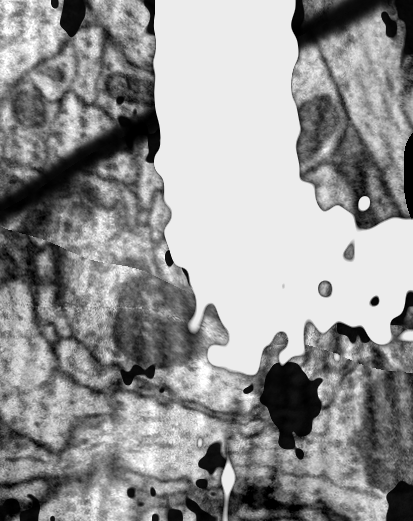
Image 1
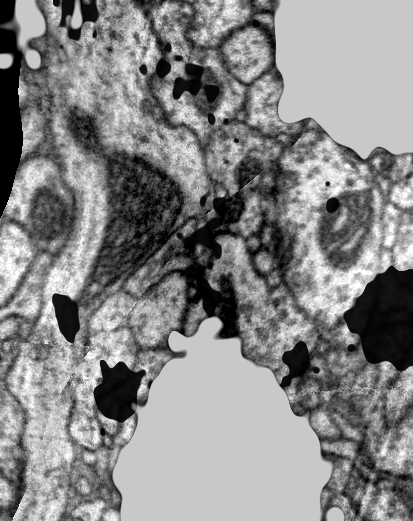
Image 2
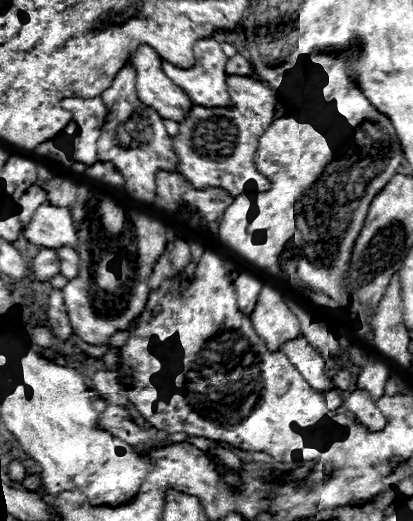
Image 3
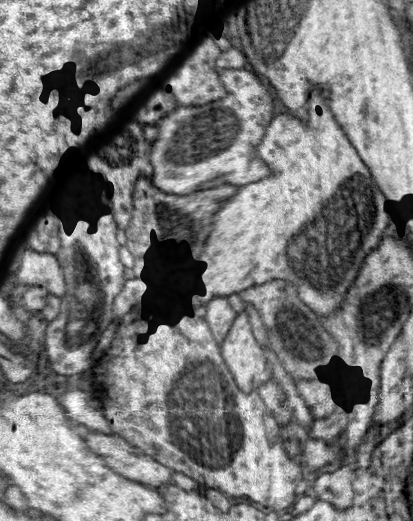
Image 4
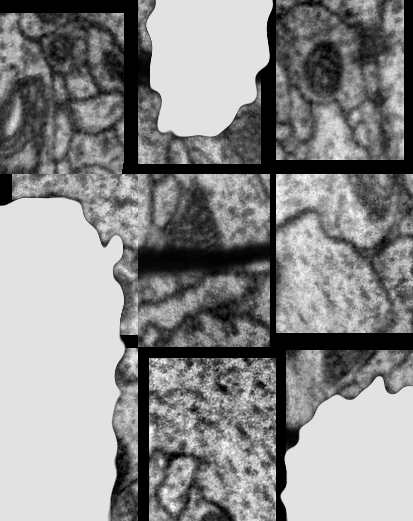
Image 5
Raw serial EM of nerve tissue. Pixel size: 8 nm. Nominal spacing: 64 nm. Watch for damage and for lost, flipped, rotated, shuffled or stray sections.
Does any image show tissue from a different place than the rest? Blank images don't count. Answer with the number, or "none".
none

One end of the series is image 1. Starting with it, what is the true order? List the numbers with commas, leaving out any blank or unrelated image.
1, 4, 3, 5, 2

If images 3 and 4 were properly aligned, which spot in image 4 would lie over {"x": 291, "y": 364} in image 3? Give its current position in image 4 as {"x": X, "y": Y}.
{"x": 266, "y": 411}

